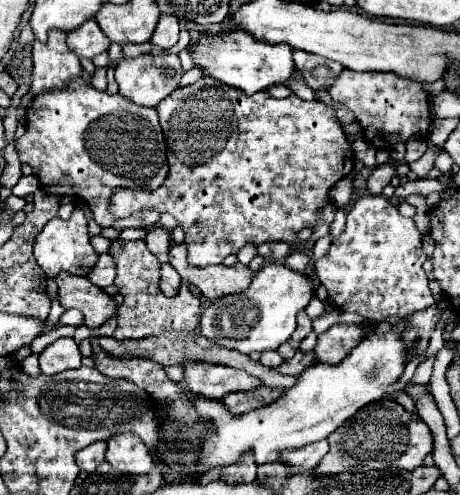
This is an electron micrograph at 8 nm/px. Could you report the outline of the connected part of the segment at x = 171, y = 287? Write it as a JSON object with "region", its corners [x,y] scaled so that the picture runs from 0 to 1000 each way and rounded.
{"region":[[[354,533],[350,537],[350,566],[346,566],[346,578],[354,586],[359,598],[385,598],[389,590],[389,578],[393,578],[393,562],[389,554],[376,545],[372,533]]]}

